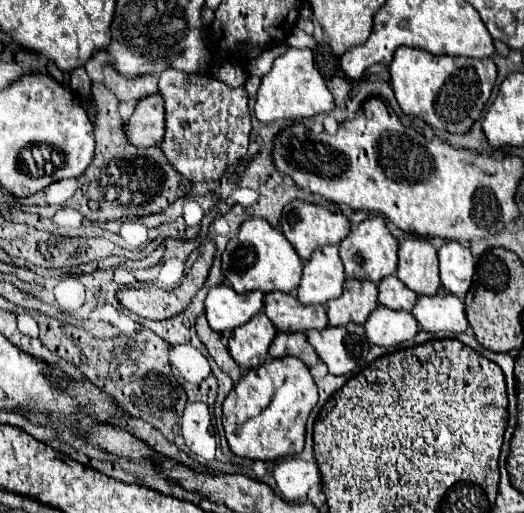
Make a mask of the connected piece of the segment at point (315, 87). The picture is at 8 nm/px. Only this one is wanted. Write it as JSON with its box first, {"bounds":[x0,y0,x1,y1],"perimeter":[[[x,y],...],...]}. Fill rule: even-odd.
{"bounds":[255,49,333,123],"perimeter":[[[289,49],[285,55],[277,57],[273,69],[261,79],[261,87],[255,101],[255,117],[261,123],[271,123],[279,119],[301,121],[321,113],[331,113],[333,109],[333,95],[313,63],[311,49]]]}

